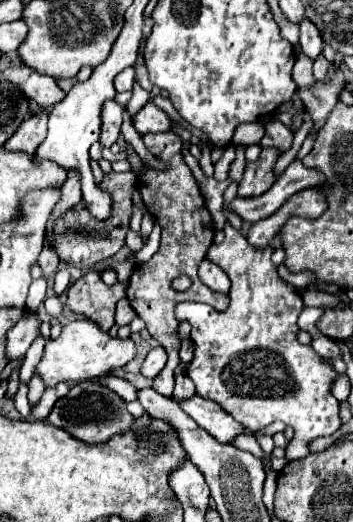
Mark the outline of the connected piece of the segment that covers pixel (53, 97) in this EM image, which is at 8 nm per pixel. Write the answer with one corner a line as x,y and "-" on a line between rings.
32,73
28,77
28,81
24,85
20,85
20,89
26,93
26,97
30,101
34,101
40,107
54,107
60,99
64,99
64,91
56,85
56,81
52,77
40,75
40,73

